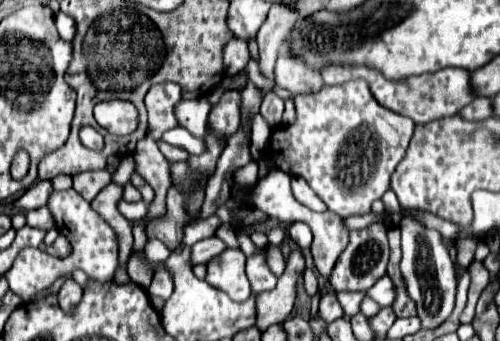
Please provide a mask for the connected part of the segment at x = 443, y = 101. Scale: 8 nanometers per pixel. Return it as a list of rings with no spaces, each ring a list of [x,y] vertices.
[[[327,65],[321,75],[325,85],[343,85],[351,79],[365,79],[373,97],[383,107],[387,107],[387,109],[391,109],[399,115],[405,115],[405,117],[413,119],[415,123],[429,123],[429,121],[435,121],[435,119],[451,117],[451,115],[459,113],[473,99],[469,71],[455,69],[455,67],[447,67],[447,69],[441,69],[437,73],[425,73],[425,75],[419,75],[419,77],[409,77],[407,81],[401,81],[401,83],[387,81],[381,73],[377,73],[373,69],[367,69],[367,67]]]

